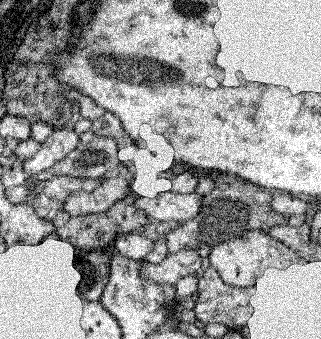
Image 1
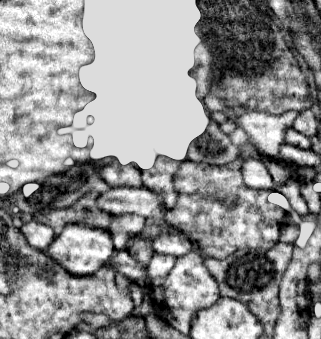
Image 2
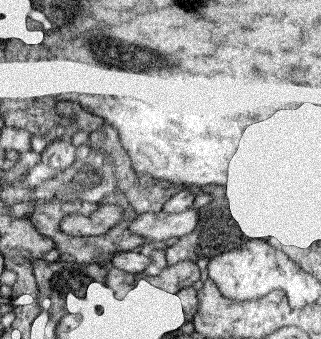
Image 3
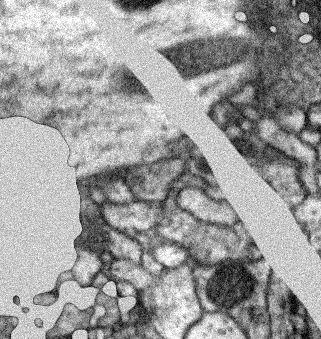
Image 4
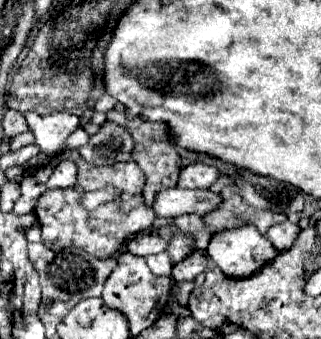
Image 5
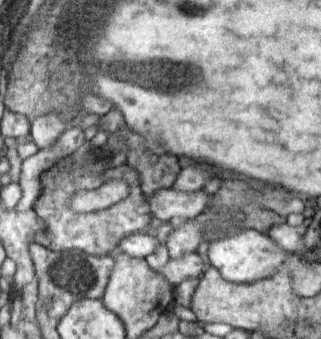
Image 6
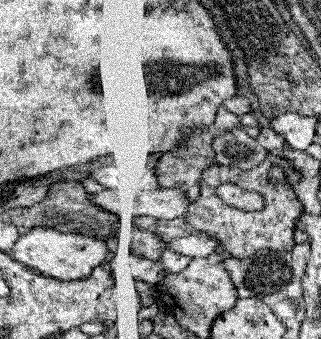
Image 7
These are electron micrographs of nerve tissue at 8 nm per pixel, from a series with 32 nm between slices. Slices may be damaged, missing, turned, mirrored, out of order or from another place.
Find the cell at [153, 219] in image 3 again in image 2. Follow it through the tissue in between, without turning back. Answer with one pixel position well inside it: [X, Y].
[120, 199]

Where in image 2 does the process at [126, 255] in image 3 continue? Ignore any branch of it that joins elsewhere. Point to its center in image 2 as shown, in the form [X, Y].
[173, 244]

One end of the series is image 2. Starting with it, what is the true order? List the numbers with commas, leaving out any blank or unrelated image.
2, 5, 7, 6, 4, 1, 3

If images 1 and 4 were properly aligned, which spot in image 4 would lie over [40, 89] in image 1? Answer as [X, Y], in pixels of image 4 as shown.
[297, 77]

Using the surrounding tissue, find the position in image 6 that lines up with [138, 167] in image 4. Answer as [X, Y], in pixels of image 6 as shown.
[169, 158]

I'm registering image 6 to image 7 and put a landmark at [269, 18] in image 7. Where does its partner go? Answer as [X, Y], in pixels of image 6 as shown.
[59, 18]

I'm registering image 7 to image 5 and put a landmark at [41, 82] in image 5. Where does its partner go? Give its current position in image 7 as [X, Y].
[297, 83]

